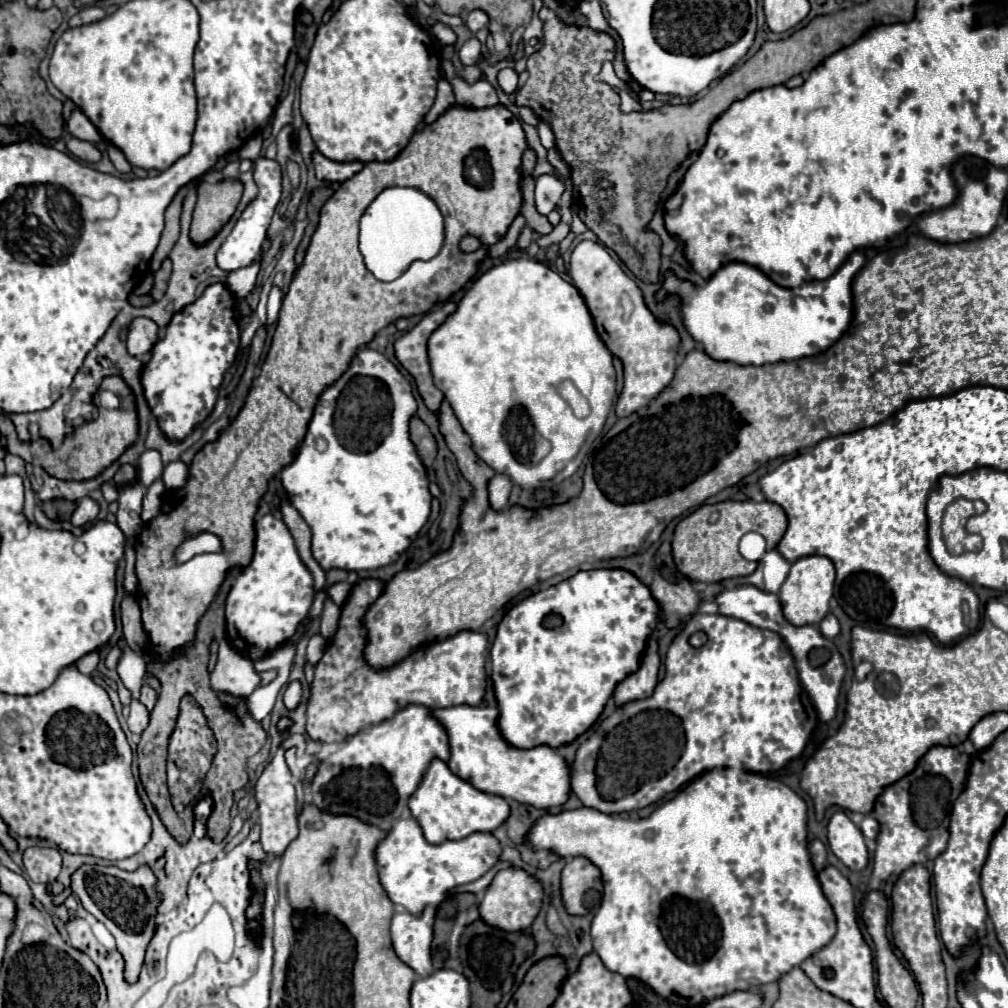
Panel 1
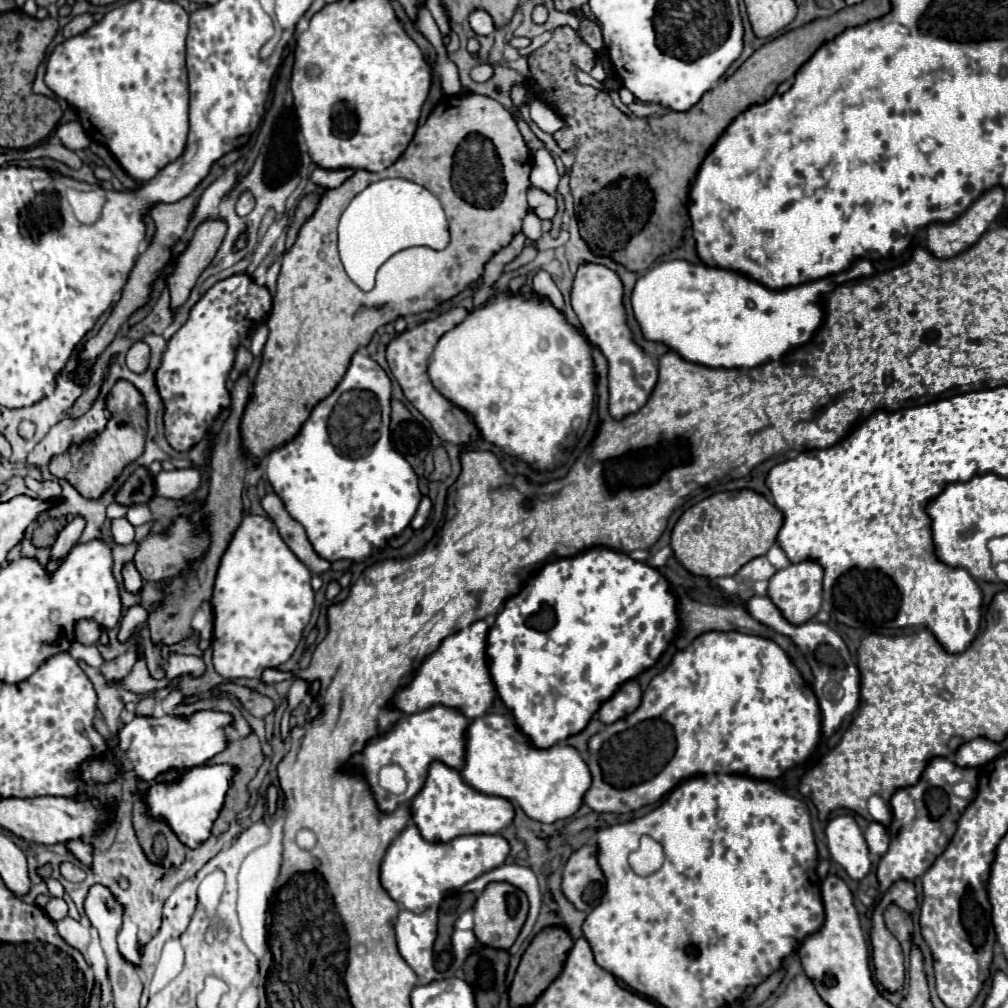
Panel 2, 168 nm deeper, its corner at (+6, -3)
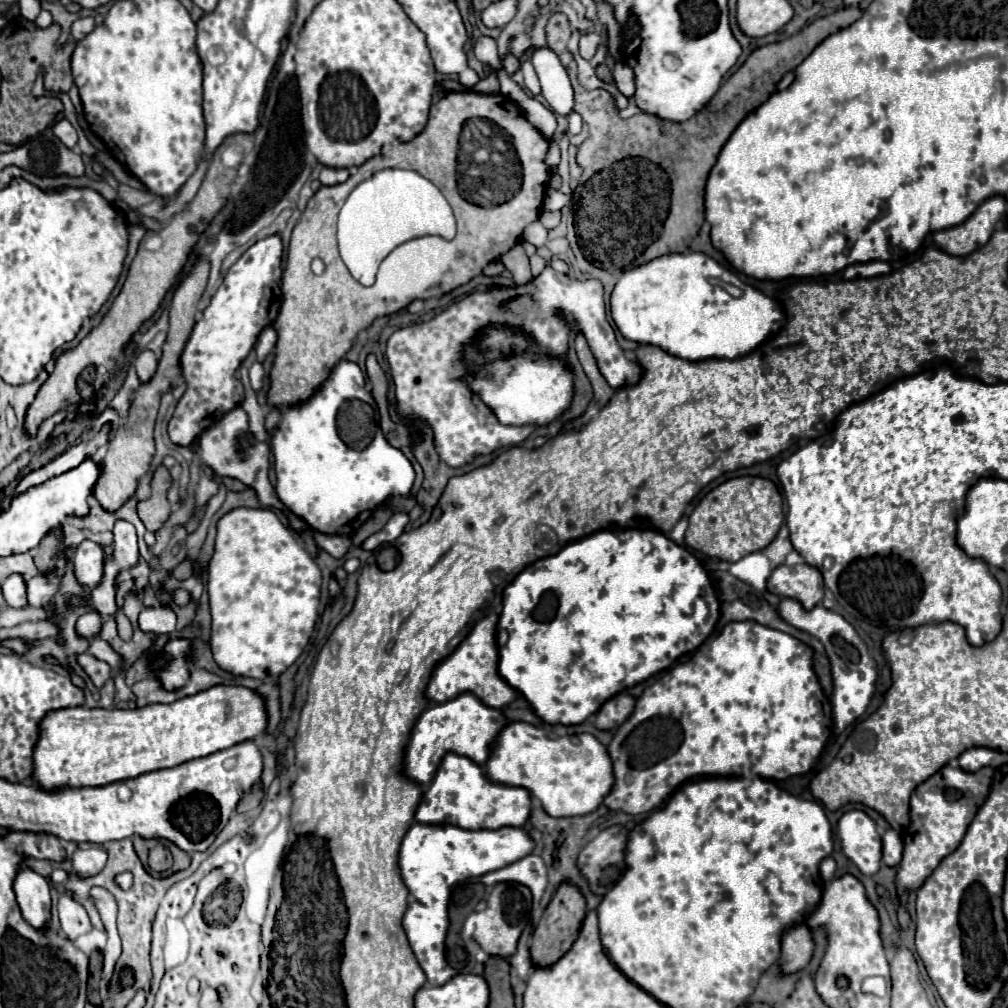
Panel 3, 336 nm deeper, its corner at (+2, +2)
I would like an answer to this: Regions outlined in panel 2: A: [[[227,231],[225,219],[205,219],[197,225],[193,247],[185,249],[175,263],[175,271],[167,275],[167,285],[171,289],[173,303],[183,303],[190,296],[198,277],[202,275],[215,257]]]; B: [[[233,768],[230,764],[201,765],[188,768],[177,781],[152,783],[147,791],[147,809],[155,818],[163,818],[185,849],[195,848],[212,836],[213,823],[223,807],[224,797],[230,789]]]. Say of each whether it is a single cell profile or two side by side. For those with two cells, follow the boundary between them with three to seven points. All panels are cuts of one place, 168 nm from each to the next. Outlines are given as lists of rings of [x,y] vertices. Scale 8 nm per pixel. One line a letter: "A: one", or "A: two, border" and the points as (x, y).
A: one
B: one

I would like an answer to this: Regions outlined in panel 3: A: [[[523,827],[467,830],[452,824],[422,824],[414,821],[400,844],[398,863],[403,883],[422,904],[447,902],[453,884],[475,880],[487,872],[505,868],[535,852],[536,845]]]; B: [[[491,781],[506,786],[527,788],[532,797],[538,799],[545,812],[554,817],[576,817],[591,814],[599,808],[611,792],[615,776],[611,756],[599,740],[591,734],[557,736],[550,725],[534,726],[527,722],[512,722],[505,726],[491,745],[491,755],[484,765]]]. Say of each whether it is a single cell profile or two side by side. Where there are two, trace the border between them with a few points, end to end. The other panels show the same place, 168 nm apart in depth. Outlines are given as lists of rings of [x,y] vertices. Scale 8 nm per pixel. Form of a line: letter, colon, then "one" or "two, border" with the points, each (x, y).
A: one
B: one

